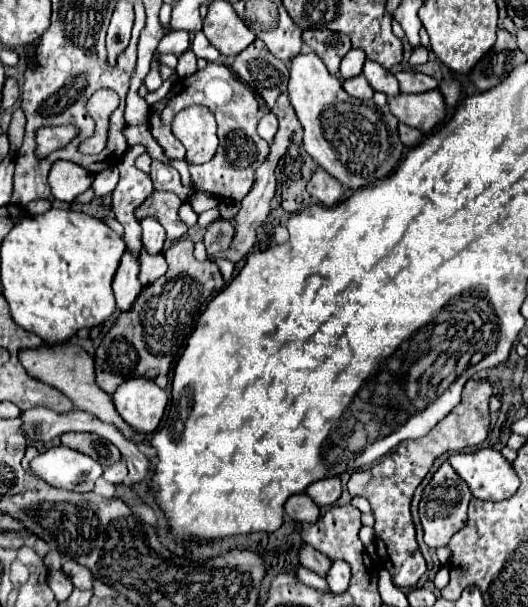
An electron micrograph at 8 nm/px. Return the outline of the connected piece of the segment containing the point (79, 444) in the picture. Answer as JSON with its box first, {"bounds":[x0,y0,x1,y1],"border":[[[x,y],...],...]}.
{"bounds":[60,432,122,468],"border":[[[68,432],[68,434],[62,434],[60,436],[62,444],[82,452],[82,454],[88,454],[90,458],[94,458],[102,468],[108,468],[110,464],[118,462],[122,456],[120,456],[120,450],[106,438],[98,436],[98,434],[78,434],[78,432]]]}

